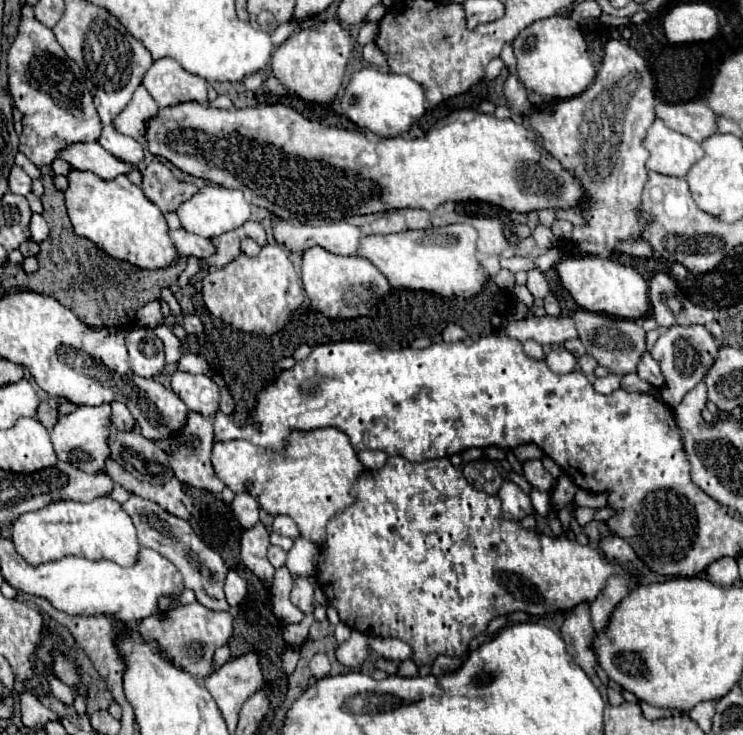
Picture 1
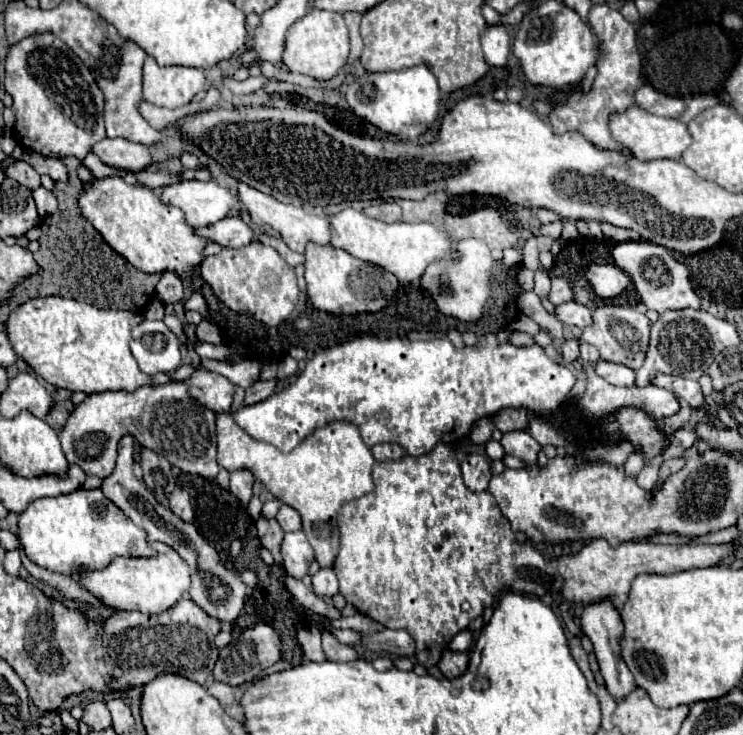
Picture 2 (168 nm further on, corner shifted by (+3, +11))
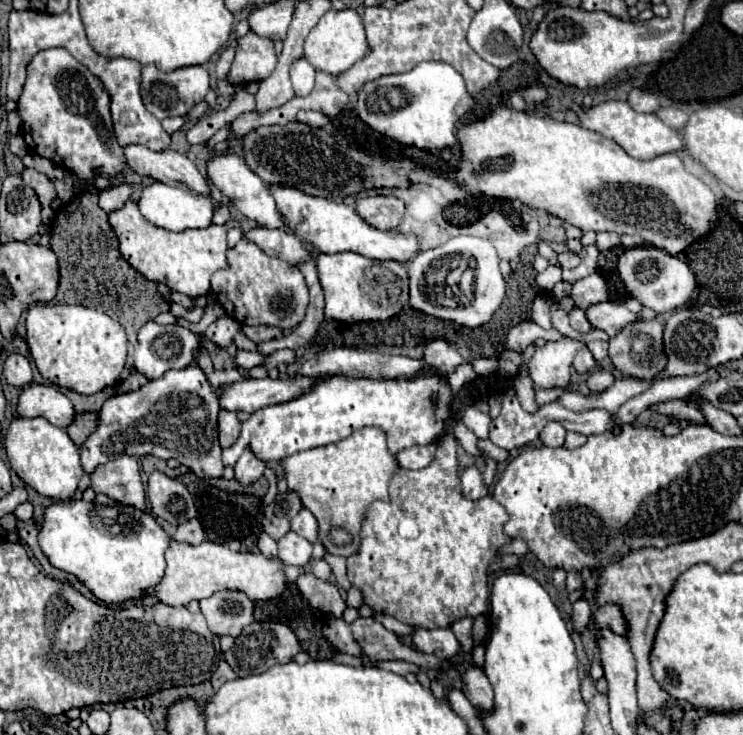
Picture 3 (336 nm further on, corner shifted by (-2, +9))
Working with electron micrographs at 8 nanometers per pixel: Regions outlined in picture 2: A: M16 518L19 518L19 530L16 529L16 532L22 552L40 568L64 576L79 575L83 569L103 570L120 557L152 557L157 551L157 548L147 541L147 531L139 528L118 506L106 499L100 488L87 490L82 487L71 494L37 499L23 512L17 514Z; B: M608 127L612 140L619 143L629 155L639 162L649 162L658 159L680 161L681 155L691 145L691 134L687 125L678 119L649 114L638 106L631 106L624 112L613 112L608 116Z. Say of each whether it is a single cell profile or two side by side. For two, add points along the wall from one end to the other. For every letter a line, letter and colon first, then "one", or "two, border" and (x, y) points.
A: one
B: one

